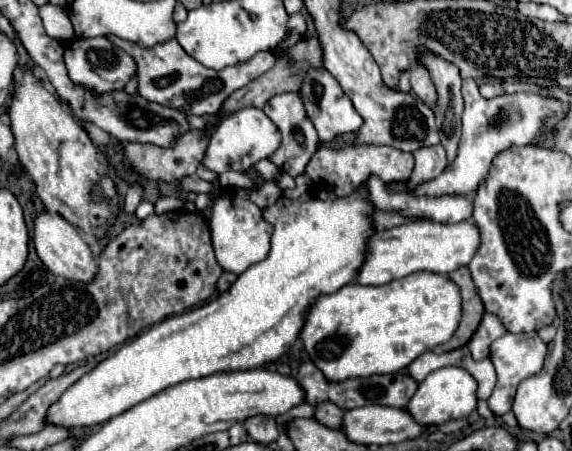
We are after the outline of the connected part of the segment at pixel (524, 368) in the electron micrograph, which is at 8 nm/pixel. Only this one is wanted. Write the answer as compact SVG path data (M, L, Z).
M504 333L500 339L496 339L490 345L490 361L496 367L496 387L492 391L492 395L488 397L488 407L494 411L494 415L504 415L506 411L512 409L512 401L516 395L516 389L520 385L520 381L532 377L534 373L538 373L544 365L544 357L546 357L546 343L538 337L538 333Z

